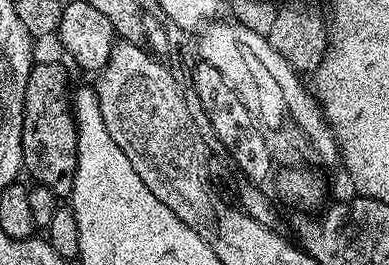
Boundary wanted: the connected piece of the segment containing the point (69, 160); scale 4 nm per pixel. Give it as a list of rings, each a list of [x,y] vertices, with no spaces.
[[[33,64],[30,71],[30,79],[26,83],[26,95],[24,96],[24,126],[22,127],[22,155],[24,156],[24,164],[22,166],[25,174],[29,173],[31,179],[37,185],[45,185],[52,194],[58,199],[64,199],[72,192],[72,184],[74,183],[74,173],[76,171],[76,118],[72,116],[72,97],[70,89],[68,93],[68,77],[64,74],[64,69],[60,65],[40,65]]]

